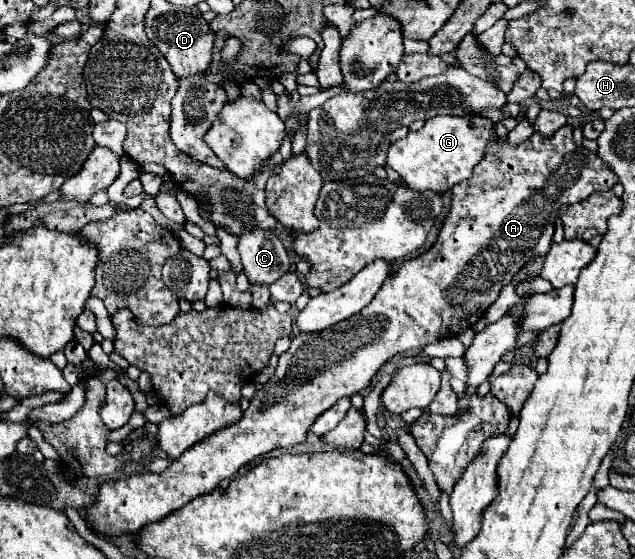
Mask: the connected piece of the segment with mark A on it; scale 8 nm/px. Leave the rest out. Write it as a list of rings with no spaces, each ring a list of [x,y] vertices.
[[[571,126],[559,128],[553,138],[545,138],[535,132],[517,148],[509,146],[507,142],[493,142],[493,148],[489,148],[485,160],[477,164],[473,176],[453,188],[453,204],[439,238],[429,252],[407,260],[399,270],[395,270],[383,282],[375,298],[357,316],[351,316],[333,328],[325,328],[325,332],[299,332],[293,338],[291,348],[279,356],[279,366],[275,368],[273,376],[251,398],[251,406],[243,412],[237,426],[233,424],[221,432],[215,432],[209,436],[209,440],[201,440],[201,444],[189,448],[181,460],[171,462],[163,474],[133,474],[105,482],[95,504],[87,508],[91,528],[101,536],[119,536],[125,532],[135,534],[145,524],[169,516],[193,498],[213,492],[223,480],[231,478],[257,456],[305,442],[311,424],[327,408],[345,396],[365,390],[379,368],[393,356],[411,348],[423,348],[439,338],[457,336],[459,332],[471,328],[485,314],[489,304],[493,304],[501,286],[511,282],[513,274],[517,274],[523,264],[537,254],[545,256],[553,240],[555,216],[561,206],[581,202],[591,192],[609,190],[613,184],[617,184],[617,178],[613,178],[613,172],[603,164],[603,160],[597,154],[573,144]]]

